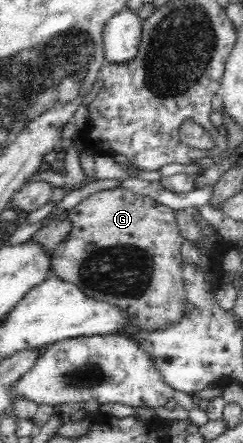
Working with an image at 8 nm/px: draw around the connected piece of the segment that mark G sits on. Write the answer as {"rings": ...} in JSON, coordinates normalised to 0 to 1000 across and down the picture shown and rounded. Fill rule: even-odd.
{"rings":[[[477,422],[469,427],[416,429],[374,438],[366,445],[329,454],[305,470],[280,474],[276,492],[292,499],[292,524],[276,537],[235,553],[235,560],[210,571],[214,614],[226,623],[267,632],[267,637],[309,641],[333,650],[333,657],[391,677],[416,677],[432,684],[473,688],[498,700],[531,707],[531,720],[547,725],[547,736],[613,743],[613,747],[675,743],[691,731],[733,725],[761,713],[765,659],[749,625],[749,580],[745,551],[757,537],[737,524],[733,501],[724,499],[720,474],[658,460],[626,445],[547,436],[523,424]]]}

